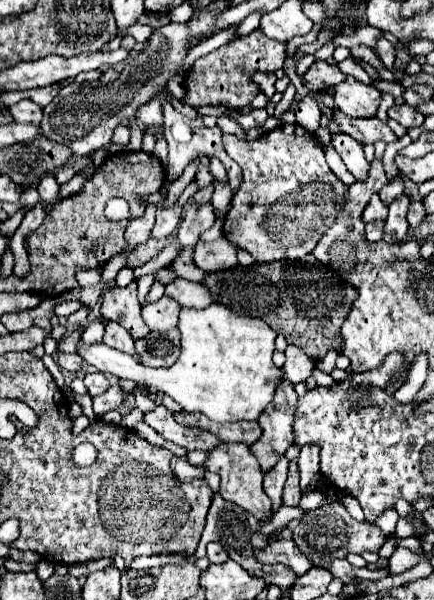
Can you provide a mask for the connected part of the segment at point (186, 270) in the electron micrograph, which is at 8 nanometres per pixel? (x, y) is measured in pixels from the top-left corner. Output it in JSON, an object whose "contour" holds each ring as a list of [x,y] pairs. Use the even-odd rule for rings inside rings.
{"contour":[[[184,247],[184,249],[180,251],[180,255],[178,255],[168,267],[170,267],[178,277],[184,277],[184,279],[190,279],[190,281],[202,281],[204,271],[194,265],[193,251],[193,247]]]}

